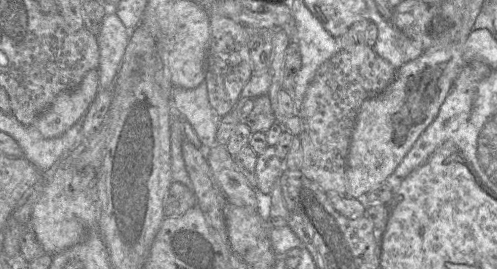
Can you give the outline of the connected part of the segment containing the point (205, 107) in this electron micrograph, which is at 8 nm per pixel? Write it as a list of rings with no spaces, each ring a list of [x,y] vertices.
[[[205,80],[194,89],[173,86],[171,102],[174,113],[179,113],[192,125],[204,149],[216,144],[221,117],[209,102]]]

